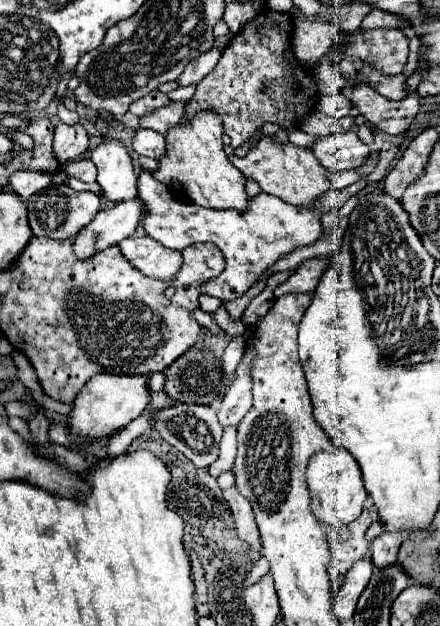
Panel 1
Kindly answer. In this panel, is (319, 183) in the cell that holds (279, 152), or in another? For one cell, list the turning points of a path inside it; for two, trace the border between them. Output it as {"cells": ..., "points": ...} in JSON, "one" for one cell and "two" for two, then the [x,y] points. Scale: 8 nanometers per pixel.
{"cells":"one","points":[[282,172],[316,183]]}

